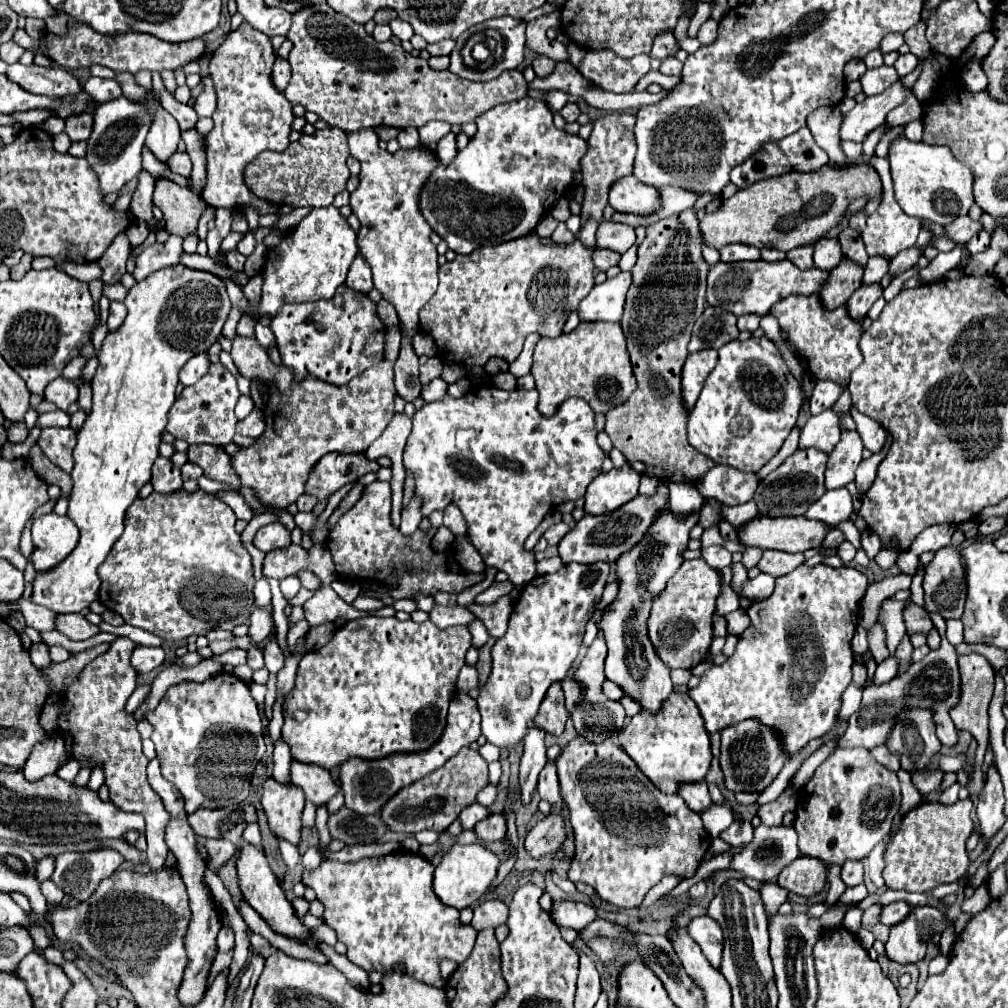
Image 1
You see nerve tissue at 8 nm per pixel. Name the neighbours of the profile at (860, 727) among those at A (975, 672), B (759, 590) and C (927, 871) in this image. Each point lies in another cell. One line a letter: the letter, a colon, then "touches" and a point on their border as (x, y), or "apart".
A: touches (959, 694)
B: apart
C: apart

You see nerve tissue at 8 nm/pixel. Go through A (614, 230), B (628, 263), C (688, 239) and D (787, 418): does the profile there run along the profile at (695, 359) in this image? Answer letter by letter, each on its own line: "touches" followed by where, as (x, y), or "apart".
A: apart
B: apart
C: touches (681, 384)
D: touches (705, 380)

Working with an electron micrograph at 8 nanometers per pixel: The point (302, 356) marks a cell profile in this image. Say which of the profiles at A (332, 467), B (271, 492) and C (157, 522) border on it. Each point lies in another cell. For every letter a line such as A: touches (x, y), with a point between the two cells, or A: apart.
A: apart
B: touches (326, 381)
C: apart

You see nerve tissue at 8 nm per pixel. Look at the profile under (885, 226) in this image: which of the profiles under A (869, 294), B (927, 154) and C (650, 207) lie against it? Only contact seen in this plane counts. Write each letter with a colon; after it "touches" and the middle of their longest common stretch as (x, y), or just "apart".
A: apart
B: touches (903, 209)
C: apart

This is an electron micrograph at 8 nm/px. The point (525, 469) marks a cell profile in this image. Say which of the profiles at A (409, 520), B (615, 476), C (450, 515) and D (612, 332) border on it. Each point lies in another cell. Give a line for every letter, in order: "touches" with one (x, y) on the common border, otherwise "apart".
A: touches (420, 505)
B: touches (589, 484)
C: touches (461, 515)
D: touches (561, 403)

